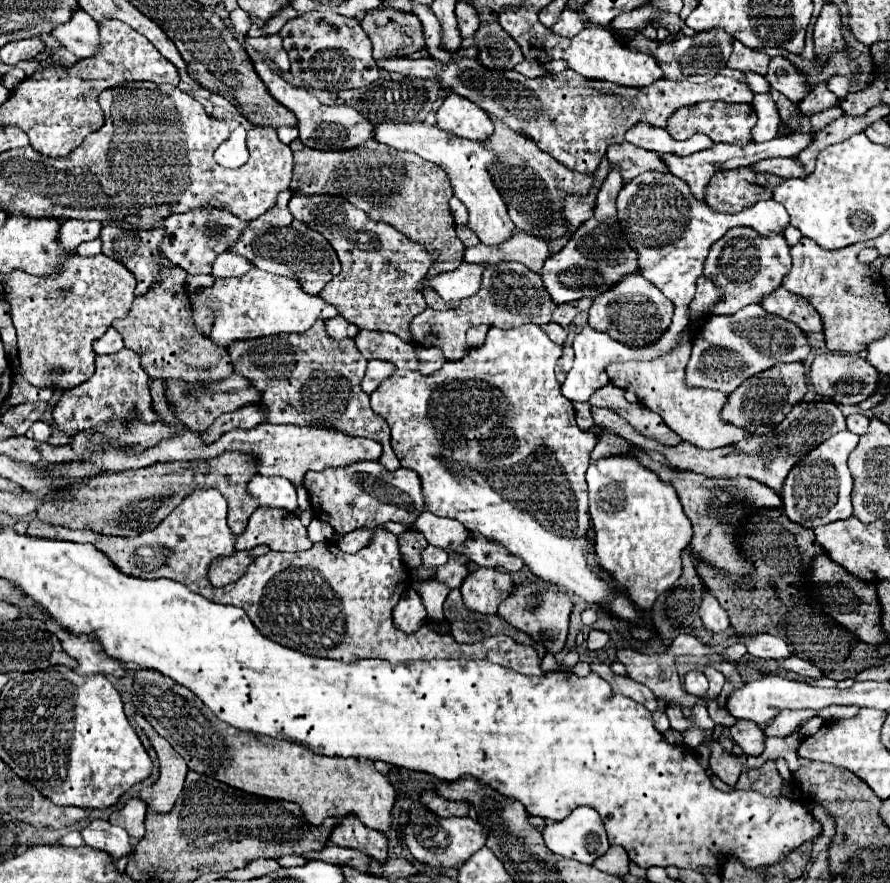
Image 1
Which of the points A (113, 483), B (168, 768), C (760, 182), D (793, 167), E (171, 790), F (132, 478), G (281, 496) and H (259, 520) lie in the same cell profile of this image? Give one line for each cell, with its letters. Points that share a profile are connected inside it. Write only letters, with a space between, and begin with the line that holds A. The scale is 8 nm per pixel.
A F
B E
C
D
G
H

